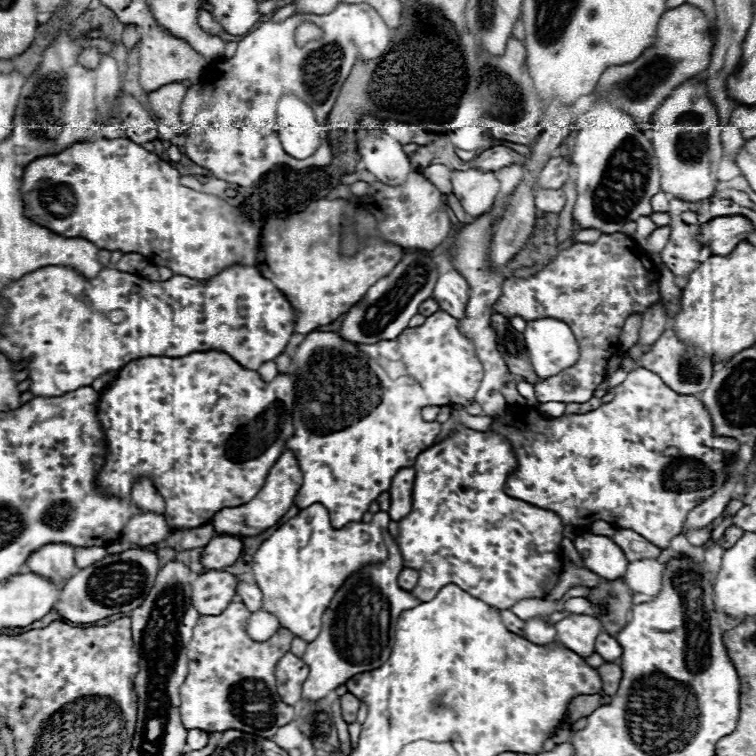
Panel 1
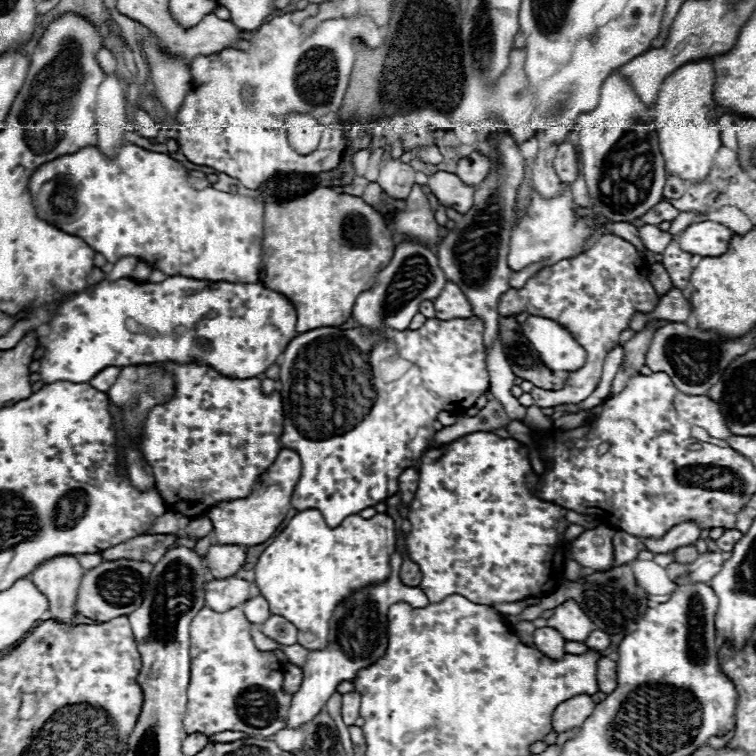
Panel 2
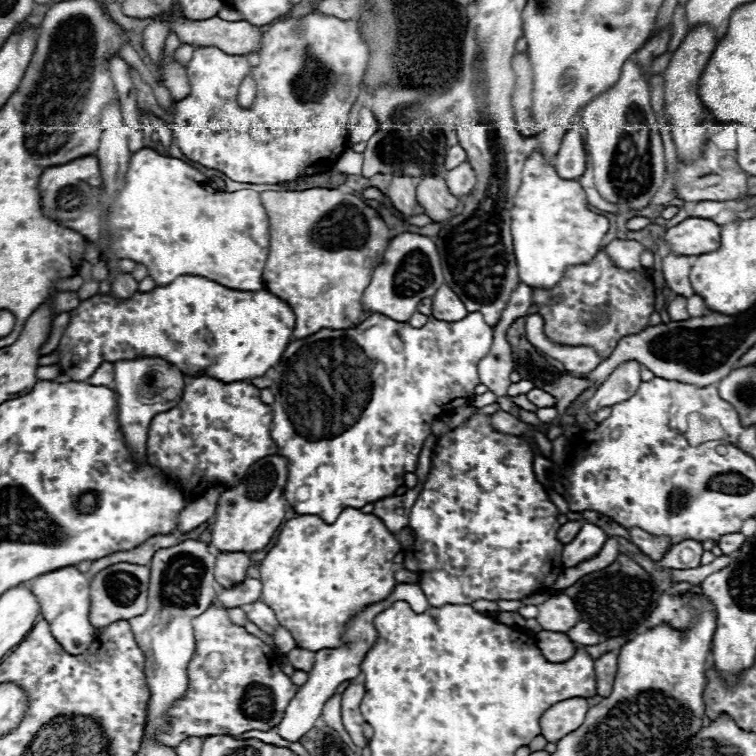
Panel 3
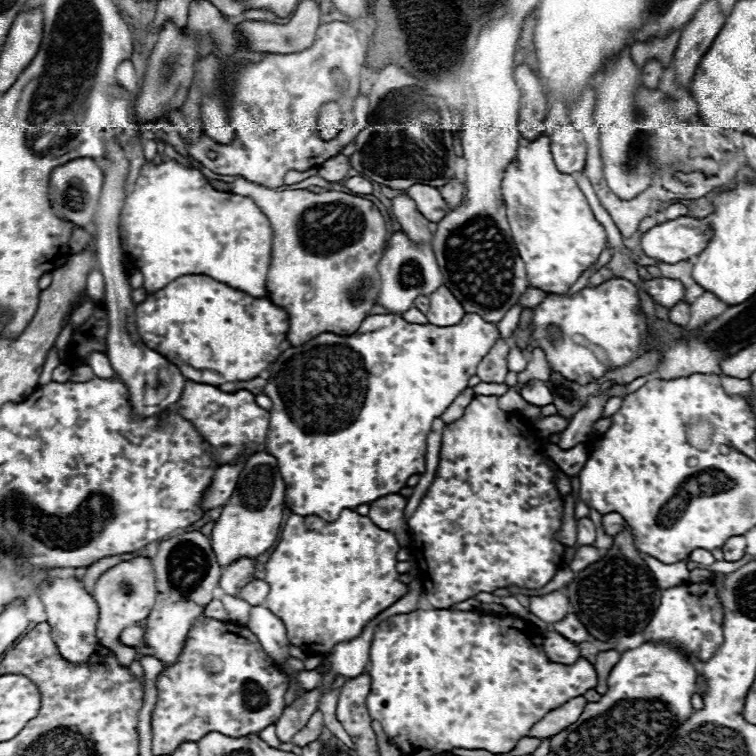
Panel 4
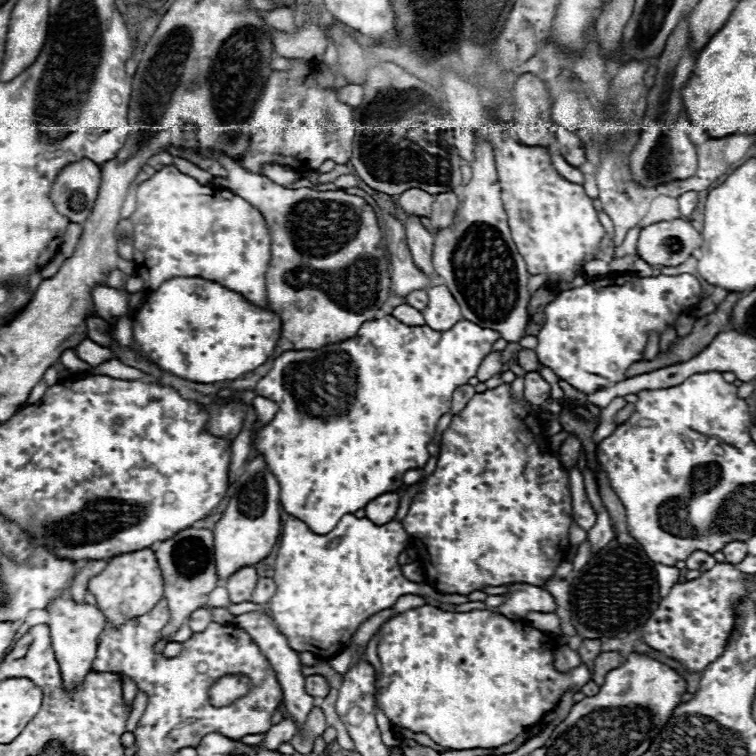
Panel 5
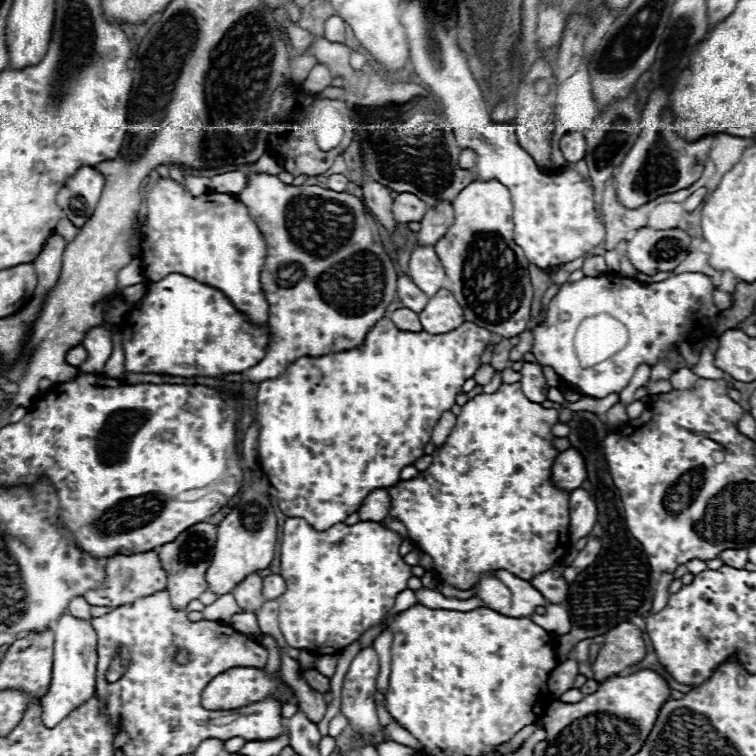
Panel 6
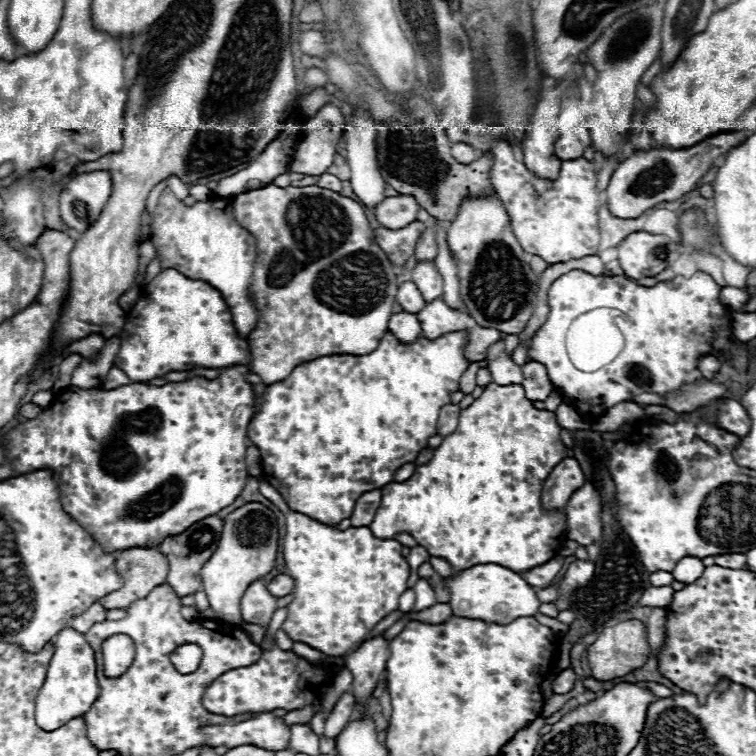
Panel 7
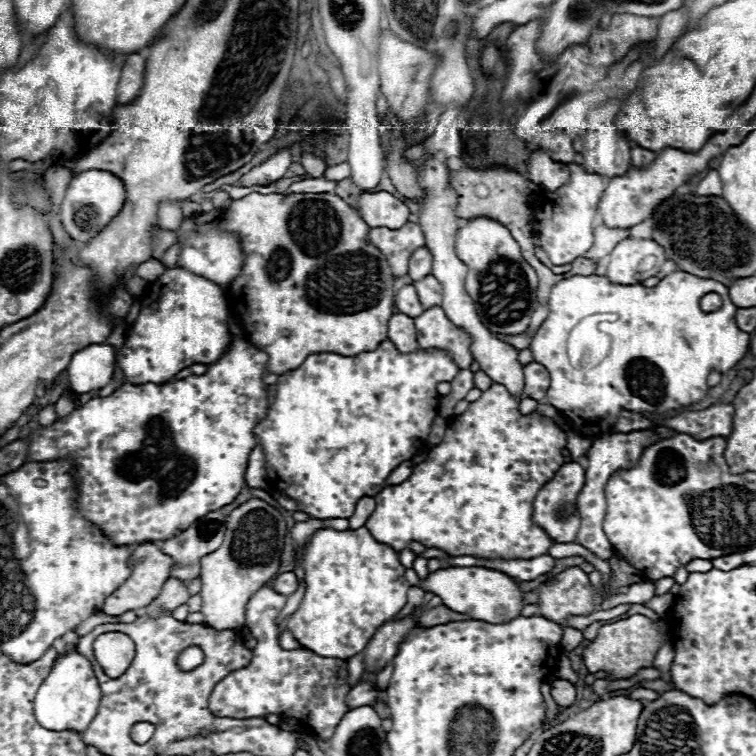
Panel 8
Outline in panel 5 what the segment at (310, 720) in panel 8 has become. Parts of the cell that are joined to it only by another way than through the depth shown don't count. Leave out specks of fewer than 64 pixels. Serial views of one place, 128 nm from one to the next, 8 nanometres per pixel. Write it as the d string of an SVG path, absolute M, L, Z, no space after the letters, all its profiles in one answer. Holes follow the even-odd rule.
M246 566L246 568L238 570L236 574L232 574L224 582L224 586L226 586L228 594L230 594L230 600L234 604L240 604L240 602L250 602L252 600L250 596L252 596L252 592L256 588L256 582L258 582L256 570L252 566ZM228 674L222 676L216 684L210 688L210 704L212 706L228 706L236 702L238 698L244 698L252 690L252 682L246 676L240 674Z

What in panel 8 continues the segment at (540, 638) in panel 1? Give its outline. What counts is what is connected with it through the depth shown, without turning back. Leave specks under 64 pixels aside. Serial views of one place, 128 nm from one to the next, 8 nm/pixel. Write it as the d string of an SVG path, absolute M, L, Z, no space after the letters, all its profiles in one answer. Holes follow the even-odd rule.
M556 680L556 682L552 682L550 694L552 694L552 698L556 700L558 706L572 706L574 700L576 700L576 688L568 680Z

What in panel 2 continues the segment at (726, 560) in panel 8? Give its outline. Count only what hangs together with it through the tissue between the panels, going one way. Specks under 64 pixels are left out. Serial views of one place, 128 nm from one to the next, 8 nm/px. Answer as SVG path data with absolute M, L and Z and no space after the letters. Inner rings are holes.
M726 530L726 532L716 540L716 544L718 544L718 548L720 548L722 552L730 552L730 550L734 548L734 544L740 540L740 536L742 536L740 530Z

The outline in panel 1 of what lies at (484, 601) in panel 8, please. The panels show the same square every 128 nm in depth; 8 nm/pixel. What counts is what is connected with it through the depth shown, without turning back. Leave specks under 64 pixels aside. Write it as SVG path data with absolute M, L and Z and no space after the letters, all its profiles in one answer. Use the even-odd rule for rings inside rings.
M570 614L556 624L556 640L562 642L568 650L580 654L582 658L594 652L594 640L604 632L600 620L588 614Z

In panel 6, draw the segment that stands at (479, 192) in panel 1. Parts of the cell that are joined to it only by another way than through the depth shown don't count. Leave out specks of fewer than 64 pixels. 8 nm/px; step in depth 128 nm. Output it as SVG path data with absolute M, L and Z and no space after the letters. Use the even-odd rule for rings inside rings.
M404 192L398 194L396 200L392 202L392 216L396 224L410 224L410 222L420 222L424 218L424 212L428 206L414 194Z

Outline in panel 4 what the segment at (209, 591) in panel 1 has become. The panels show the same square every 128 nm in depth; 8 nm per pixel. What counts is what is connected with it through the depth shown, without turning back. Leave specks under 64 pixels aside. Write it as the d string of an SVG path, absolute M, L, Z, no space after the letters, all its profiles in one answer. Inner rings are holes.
M254 580L238 594L238 598L246 600L250 606L260 606L260 604L264 604L268 592L270 592L270 586L264 580Z

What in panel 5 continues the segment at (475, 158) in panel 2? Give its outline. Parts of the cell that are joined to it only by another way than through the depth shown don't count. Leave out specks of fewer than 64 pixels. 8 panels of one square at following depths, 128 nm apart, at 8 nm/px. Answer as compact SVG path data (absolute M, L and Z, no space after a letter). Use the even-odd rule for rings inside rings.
M446 192L446 194L436 194L436 200L432 204L432 212L430 212L430 232L436 234L440 228L448 228L448 224L452 224L454 214L458 208L458 198L454 192Z

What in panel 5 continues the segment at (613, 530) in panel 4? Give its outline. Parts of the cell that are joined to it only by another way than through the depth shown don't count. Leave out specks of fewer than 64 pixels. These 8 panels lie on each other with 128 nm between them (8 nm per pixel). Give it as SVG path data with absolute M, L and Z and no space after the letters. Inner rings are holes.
M600 512L594 528L588 530L588 542L592 546L592 552L598 552L600 548L604 548L604 544L608 544L612 540L612 536L614 536L614 532L612 532L608 512Z

